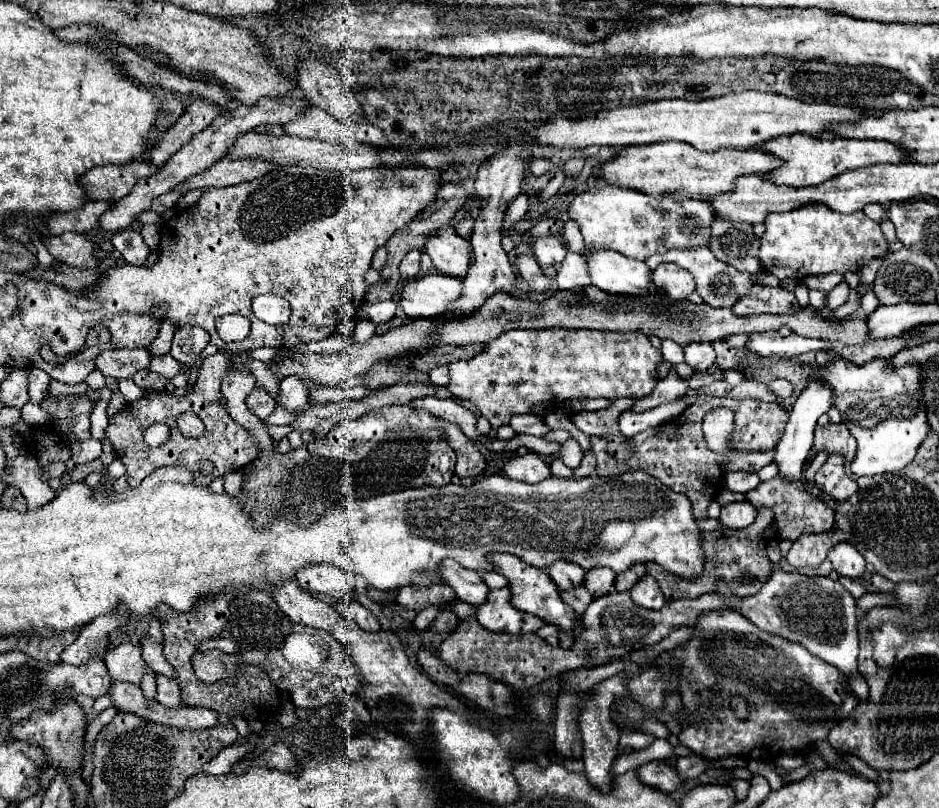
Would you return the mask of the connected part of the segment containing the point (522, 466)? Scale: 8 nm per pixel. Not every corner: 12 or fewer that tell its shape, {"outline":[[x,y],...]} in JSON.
{"outline":[[535,453],[513,455],[503,473],[525,483],[551,477],[549,465]]}

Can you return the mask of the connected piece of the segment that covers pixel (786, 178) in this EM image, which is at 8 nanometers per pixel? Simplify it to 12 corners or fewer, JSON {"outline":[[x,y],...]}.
{"outline":[[773,137],[761,149],[783,161],[767,177],[819,185],[847,169],[907,161],[871,139]]}

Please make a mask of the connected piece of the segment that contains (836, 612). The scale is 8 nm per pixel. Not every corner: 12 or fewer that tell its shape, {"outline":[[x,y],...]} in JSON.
{"outline":[[777,569],[725,609],[857,671],[857,607],[829,577]]}

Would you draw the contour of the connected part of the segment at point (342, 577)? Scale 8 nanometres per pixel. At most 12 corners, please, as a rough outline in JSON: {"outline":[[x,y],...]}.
{"outline":[[329,563],[295,571],[301,589],[337,601],[355,589],[353,575]]}

